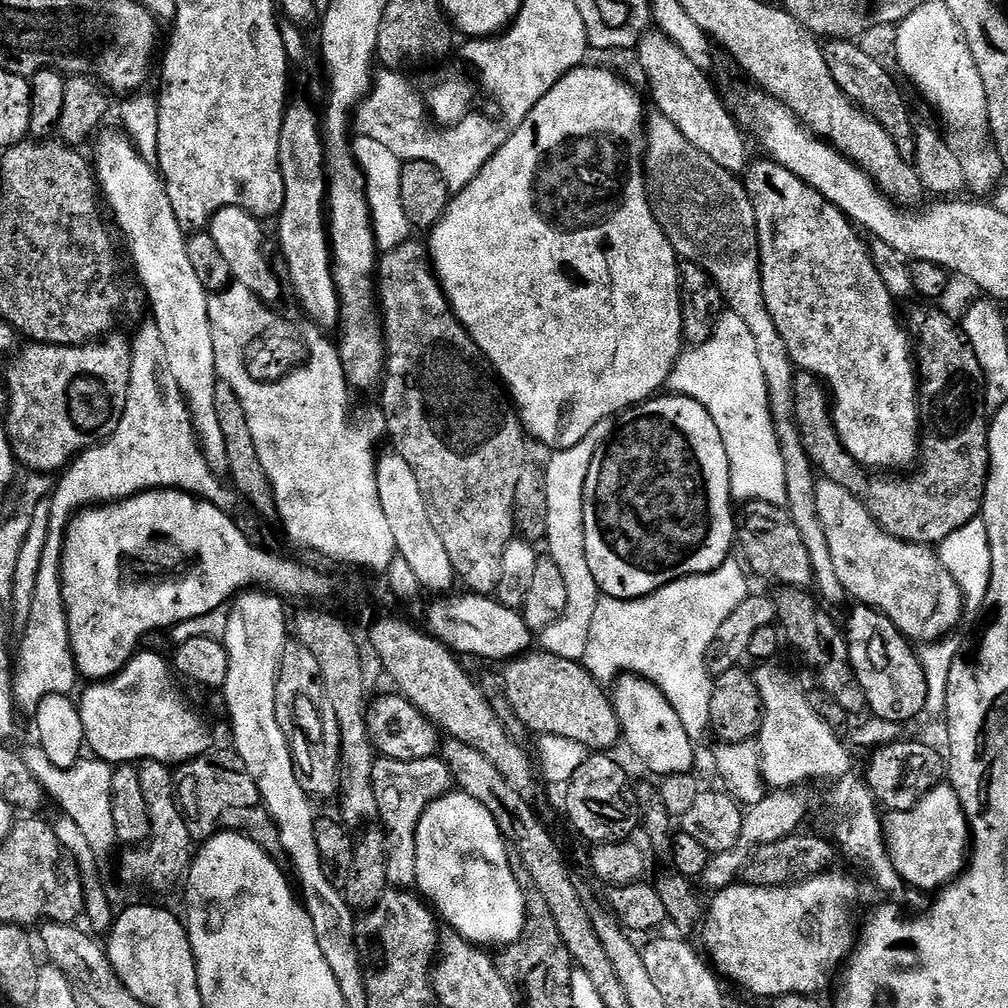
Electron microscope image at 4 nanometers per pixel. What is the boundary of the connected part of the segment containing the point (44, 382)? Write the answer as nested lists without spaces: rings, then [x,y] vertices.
[[[115,336],[95,346],[77,347],[76,356],[70,357],[68,364],[60,364],[56,356],[40,356],[39,347],[28,348],[24,352],[24,364],[16,364],[9,370],[6,381],[6,431],[16,460],[23,467],[25,464],[29,473],[59,473],[67,469],[81,452],[103,444],[112,437],[114,430],[118,430],[118,422],[126,406],[124,394],[128,391],[130,382],[132,350],[127,339],[124,341],[122,337]]]

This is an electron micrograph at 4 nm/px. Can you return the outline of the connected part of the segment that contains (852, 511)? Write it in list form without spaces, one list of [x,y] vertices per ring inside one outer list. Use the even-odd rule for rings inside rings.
[[[821,479],[816,486],[817,512],[825,528],[826,541],[830,546],[830,555],[837,571],[838,581],[849,597],[852,596],[861,605],[875,608],[897,628],[901,636],[909,642],[925,646],[933,641],[941,641],[953,630],[952,627],[966,612],[965,593],[957,583],[957,577],[948,573],[948,568],[935,556],[931,547],[922,544],[907,544],[898,540],[881,528],[879,522],[868,513],[866,506],[854,498],[842,486]]]

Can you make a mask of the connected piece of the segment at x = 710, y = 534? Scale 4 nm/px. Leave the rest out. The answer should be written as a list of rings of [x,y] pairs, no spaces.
[[[660,394],[655,398],[639,405],[638,413],[628,425],[621,427],[612,437],[598,464],[598,475],[594,480],[596,488],[596,512],[600,515],[600,524],[604,527],[604,536],[612,547],[612,552],[620,560],[628,563],[628,572],[616,572],[613,576],[603,577],[602,588],[605,593],[611,594],[617,600],[638,600],[647,598],[651,592],[673,584],[675,580],[681,580],[687,576],[701,576],[707,572],[713,572],[720,568],[728,559],[728,551],[738,536],[738,520],[732,517],[734,499],[731,492],[730,474],[728,473],[727,450],[723,445],[722,434],[714,424],[707,410],[688,396],[673,394]]]

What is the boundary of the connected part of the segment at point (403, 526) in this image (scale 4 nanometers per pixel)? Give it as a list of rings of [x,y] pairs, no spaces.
[[[384,476],[384,488],[378,488],[378,494],[381,494],[381,492],[384,492],[382,510],[386,510],[388,515],[386,528],[389,533],[392,531],[392,539],[390,536],[390,540],[394,545],[395,551],[406,558],[410,564],[410,569],[420,583],[421,589],[427,590],[429,588],[430,591],[436,592],[432,594],[447,593],[451,589],[448,587],[451,586],[452,580],[454,581],[450,554],[446,554],[446,546],[442,546],[442,538],[438,538],[438,530],[434,530],[434,526],[430,522],[428,507],[418,482],[414,484],[388,484],[388,476]]]

